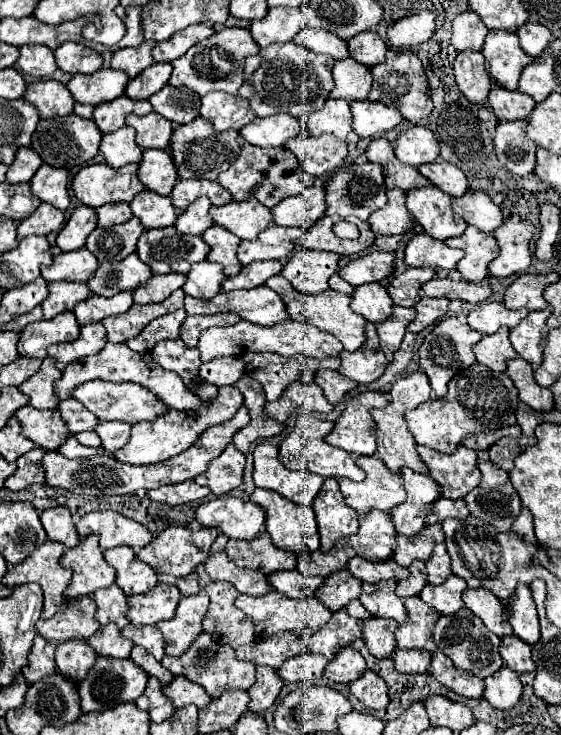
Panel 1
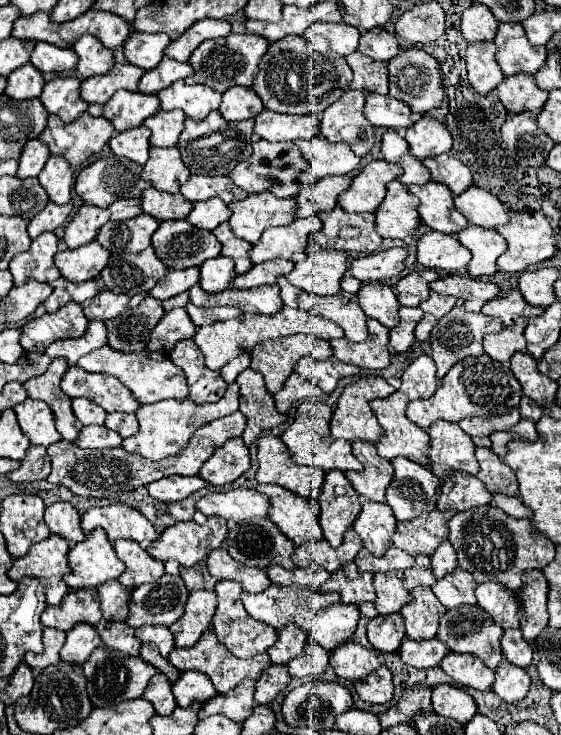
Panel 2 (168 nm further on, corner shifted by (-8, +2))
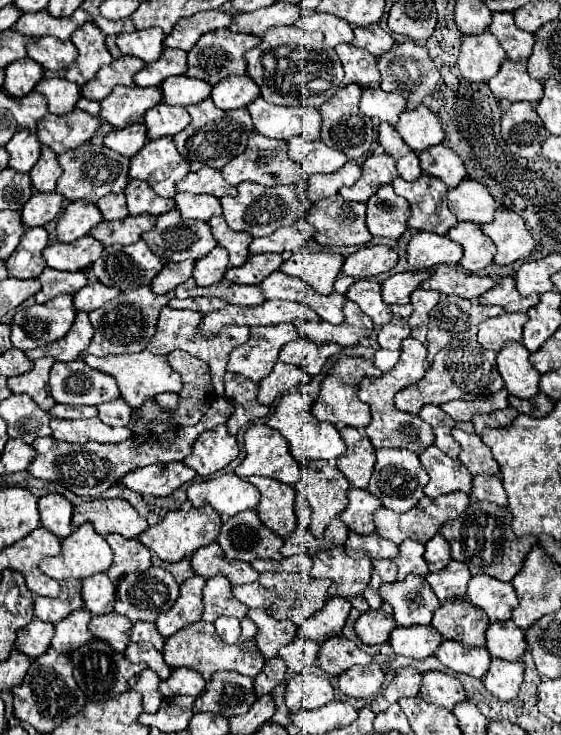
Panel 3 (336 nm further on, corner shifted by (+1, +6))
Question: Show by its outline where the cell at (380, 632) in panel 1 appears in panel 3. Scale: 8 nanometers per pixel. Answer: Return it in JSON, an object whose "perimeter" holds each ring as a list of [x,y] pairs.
{"perimeter":[[[386,602],[378,610],[368,610],[368,612],[360,614],[360,618],[356,620],[356,634],[368,646],[388,642],[390,632],[394,628],[396,628],[396,622],[394,622],[390,606]]]}

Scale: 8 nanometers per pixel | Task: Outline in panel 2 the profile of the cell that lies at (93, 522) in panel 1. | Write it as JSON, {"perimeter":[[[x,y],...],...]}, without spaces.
{"perimeter":[[[121,502],[101,508],[91,508],[81,516],[81,528],[85,534],[93,532],[97,526],[101,526],[107,532],[109,542],[115,542],[119,538],[129,538],[147,548],[153,540],[159,538],[153,524],[141,512]]]}

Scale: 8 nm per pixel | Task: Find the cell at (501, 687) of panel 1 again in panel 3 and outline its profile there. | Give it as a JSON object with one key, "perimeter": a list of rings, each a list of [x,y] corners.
{"perimeter":[[[492,660],[490,670],[484,678],[484,686],[490,694],[500,700],[514,700],[518,696],[520,684],[524,678],[524,662],[506,662],[506,660]]]}

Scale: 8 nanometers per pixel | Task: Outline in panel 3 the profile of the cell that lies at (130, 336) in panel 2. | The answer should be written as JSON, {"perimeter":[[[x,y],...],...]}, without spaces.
{"perimeter":[[[140,286],[136,290],[126,290],[114,300],[106,302],[100,310],[90,312],[90,322],[94,326],[94,338],[82,356],[114,356],[114,354],[134,354],[146,350],[146,344],[156,332],[156,322],[160,310],[174,298],[174,292],[164,296],[156,296],[148,286]]]}

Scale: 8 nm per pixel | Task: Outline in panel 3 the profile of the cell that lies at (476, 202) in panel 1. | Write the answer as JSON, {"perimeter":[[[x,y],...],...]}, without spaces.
{"perimeter":[[[462,180],[456,188],[448,190],[448,208],[458,220],[470,220],[476,224],[486,224],[494,218],[496,202],[488,188],[476,180]]]}

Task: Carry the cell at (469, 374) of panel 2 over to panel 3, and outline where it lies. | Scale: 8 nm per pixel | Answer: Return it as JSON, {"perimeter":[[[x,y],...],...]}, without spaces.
{"perimeter":[[[476,338],[468,340],[452,340],[446,348],[442,348],[432,366],[426,370],[426,374],[416,382],[406,386],[396,394],[396,406],[400,410],[418,414],[418,410],[430,402],[430,404],[442,404],[448,400],[474,400],[474,398],[486,398],[494,394],[498,388],[502,388],[502,376],[496,370],[496,352],[490,352],[478,344]]]}

